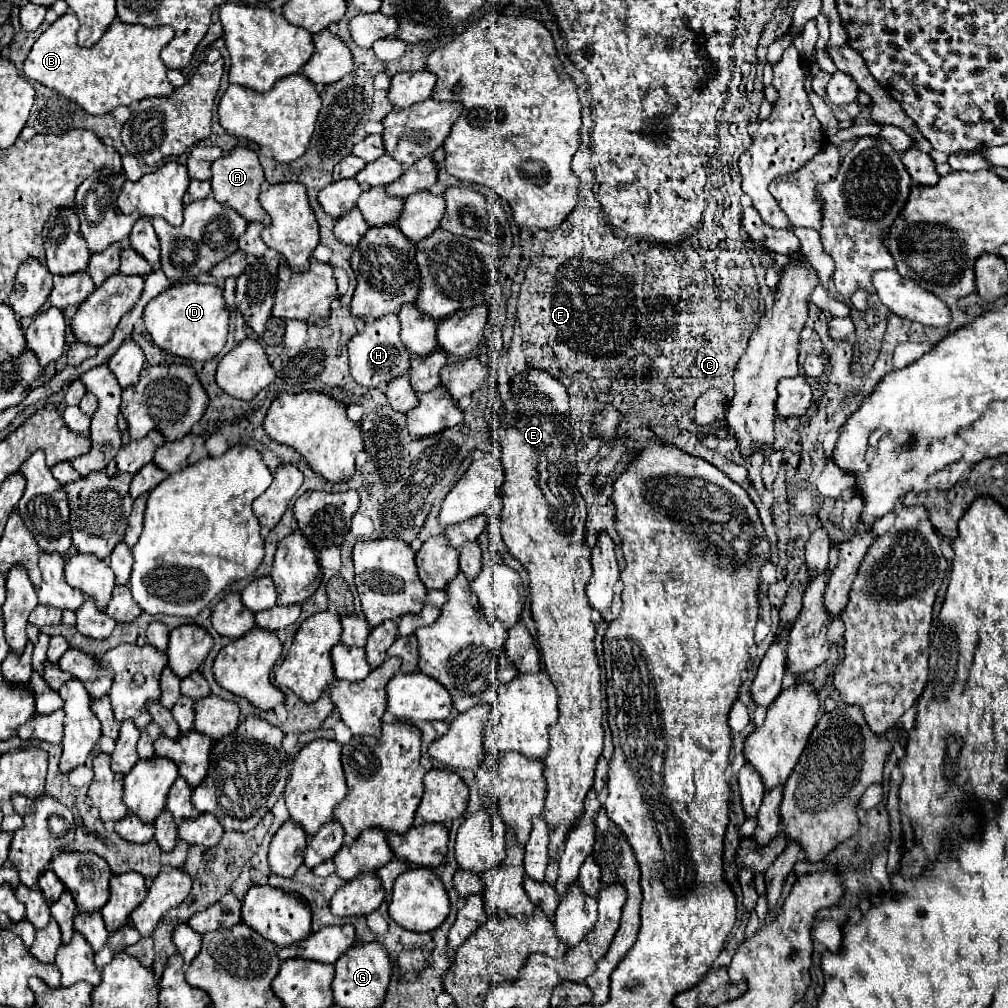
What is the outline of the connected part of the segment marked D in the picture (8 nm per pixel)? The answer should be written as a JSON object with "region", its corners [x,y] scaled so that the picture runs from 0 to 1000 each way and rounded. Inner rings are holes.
{"region":[[[182,281],[178,285],[168,285],[156,293],[156,297],[144,305],[142,320],[152,340],[164,350],[189,358],[207,358],[223,344],[227,328],[227,307],[217,285]]]}

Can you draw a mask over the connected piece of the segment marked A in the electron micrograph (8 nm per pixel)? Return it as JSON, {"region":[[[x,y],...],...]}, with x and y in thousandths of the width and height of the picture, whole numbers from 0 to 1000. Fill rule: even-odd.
{"region":[[[233,146],[229,152],[217,156],[211,164],[209,164],[209,172],[211,172],[211,178],[209,178],[209,184],[211,184],[211,195],[223,203],[223,205],[229,205],[233,207],[239,215],[243,215],[245,221],[261,221],[261,223],[267,223],[269,217],[267,217],[267,211],[259,205],[259,201],[255,199],[255,193],[259,189],[259,184],[263,180],[261,176],[261,168],[259,168],[259,162],[255,158],[255,152],[245,148],[245,146]]]}

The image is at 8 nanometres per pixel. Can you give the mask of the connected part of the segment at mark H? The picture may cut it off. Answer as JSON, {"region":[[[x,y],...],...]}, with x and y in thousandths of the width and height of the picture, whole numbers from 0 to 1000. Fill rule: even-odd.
{"region":[[[382,313],[374,318],[366,318],[360,330],[354,330],[346,336],[346,364],[350,376],[360,384],[374,384],[378,380],[386,380],[388,376],[402,372],[406,368],[408,352],[402,348],[396,336],[396,316],[394,313]]]}

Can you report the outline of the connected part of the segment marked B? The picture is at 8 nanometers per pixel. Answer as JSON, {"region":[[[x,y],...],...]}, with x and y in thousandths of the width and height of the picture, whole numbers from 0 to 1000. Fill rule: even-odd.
{"region":[[[64,13],[41,33],[23,63],[25,76],[64,94],[90,114],[104,114],[118,104],[130,104],[144,96],[168,96],[172,92],[172,84],[164,74],[166,68],[158,57],[160,49],[174,35],[170,27],[148,29],[142,25],[112,23],[90,49],[76,45],[76,29],[76,17]]]}

